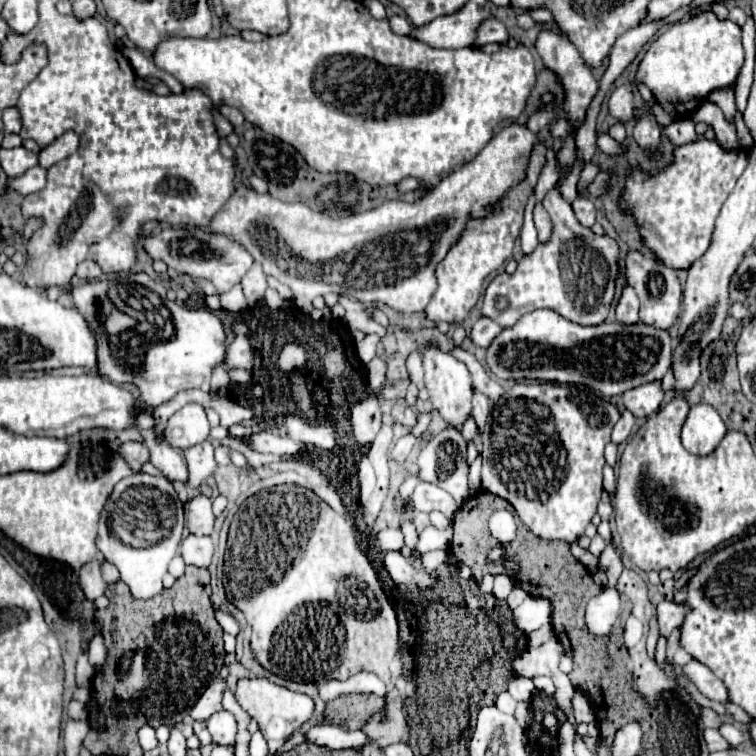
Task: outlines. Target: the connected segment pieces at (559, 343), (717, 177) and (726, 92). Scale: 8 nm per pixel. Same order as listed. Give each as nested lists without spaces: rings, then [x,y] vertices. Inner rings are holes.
[[[536,310],[524,314],[514,326],[508,326],[492,340],[486,350],[486,362],[490,370],[500,380],[544,380],[544,382],[560,382],[560,384],[584,384],[592,390],[602,392],[604,396],[624,394],[630,388],[640,384],[662,380],[672,364],[672,346],[670,336],[666,330],[658,330],[646,324],[618,324],[618,322],[604,322],[600,326],[580,326],[574,324],[552,310]]]
[[[696,140],[692,144],[676,146],[674,162],[668,164],[662,172],[646,174],[640,168],[632,168],[626,176],[624,192],[620,194],[620,210],[630,212],[636,218],[636,226],[640,230],[642,242],[654,252],[656,260],[672,270],[688,270],[692,262],[696,262],[712,242],[714,222],[720,214],[720,208],[728,194],[732,192],[738,176],[748,166],[748,152],[746,150],[724,150],[716,140]]]
[[[722,88],[722,90],[714,90],[710,96],[708,96],[710,102],[718,104],[720,110],[724,112],[724,118],[726,122],[734,124],[734,116],[736,116],[736,106],[734,106],[734,90],[732,88]]]

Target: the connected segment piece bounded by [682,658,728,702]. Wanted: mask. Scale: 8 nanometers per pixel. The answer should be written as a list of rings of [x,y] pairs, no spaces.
[[[690,660],[688,664],[682,666],[682,674],[692,680],[696,684],[696,688],[710,700],[716,700],[716,702],[726,702],[728,700],[728,690],[724,686],[724,682],[720,678],[714,676],[714,672],[706,666],[706,664],[700,664],[698,660]]]

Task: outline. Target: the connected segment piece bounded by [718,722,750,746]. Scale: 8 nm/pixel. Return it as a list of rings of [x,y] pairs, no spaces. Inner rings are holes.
[[[724,722],[724,724],[718,728],[718,732],[724,736],[724,740],[728,740],[730,746],[738,746],[738,744],[742,744],[742,740],[750,738],[748,732],[742,734],[742,728],[736,728],[736,726],[728,724],[728,722]]]

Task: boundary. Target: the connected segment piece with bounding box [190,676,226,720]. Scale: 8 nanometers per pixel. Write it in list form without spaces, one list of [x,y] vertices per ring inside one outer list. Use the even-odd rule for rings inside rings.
[[[216,678],[212,680],[212,684],[206,688],[206,692],[200,696],[200,700],[194,704],[192,708],[192,718],[194,720],[208,720],[208,716],[212,716],[214,712],[222,710],[222,694],[226,690],[226,680],[224,678]]]

